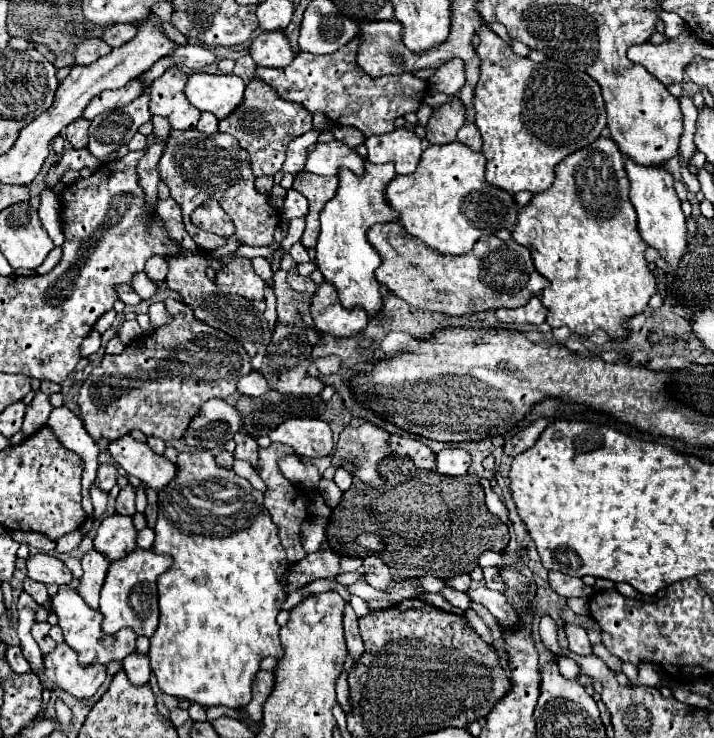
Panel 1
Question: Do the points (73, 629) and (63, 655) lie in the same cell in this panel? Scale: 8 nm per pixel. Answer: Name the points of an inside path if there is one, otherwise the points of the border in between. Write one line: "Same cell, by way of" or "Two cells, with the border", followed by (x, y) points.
Two cells, with the border (65, 643), (68, 644), (68, 646), (70, 646), (72, 650), (75, 650), (77, 652), (80, 664), (83, 664), (84, 666), (95, 663), (105, 665)

